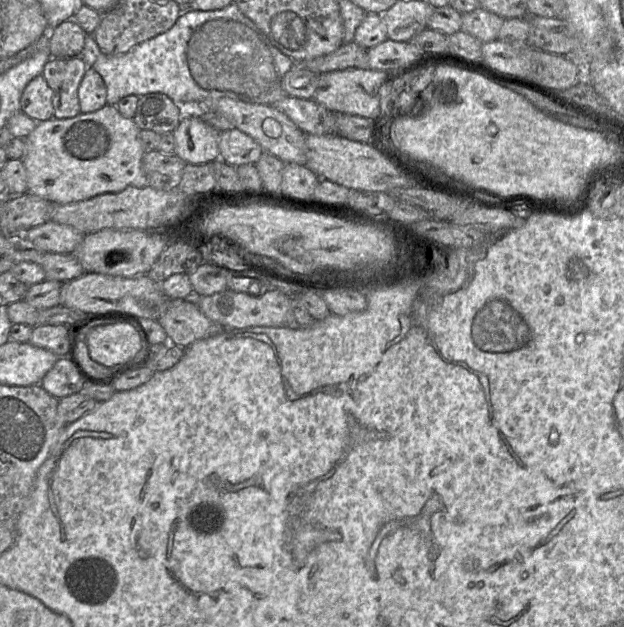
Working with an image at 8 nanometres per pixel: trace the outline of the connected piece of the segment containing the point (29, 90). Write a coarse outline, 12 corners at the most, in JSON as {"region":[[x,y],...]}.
{"region":[[42,74],[24,89],[20,111],[38,123],[54,118]]}

